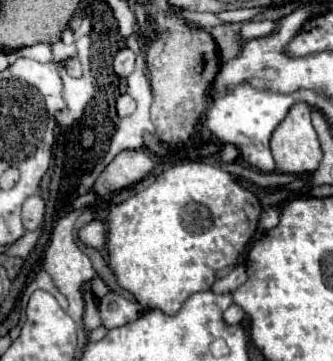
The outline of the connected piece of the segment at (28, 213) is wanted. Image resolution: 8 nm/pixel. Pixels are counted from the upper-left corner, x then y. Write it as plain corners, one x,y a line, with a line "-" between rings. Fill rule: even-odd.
29,196
23,204
21,218
25,230
37,230
43,224
43,214
45,214
45,202
41,196

